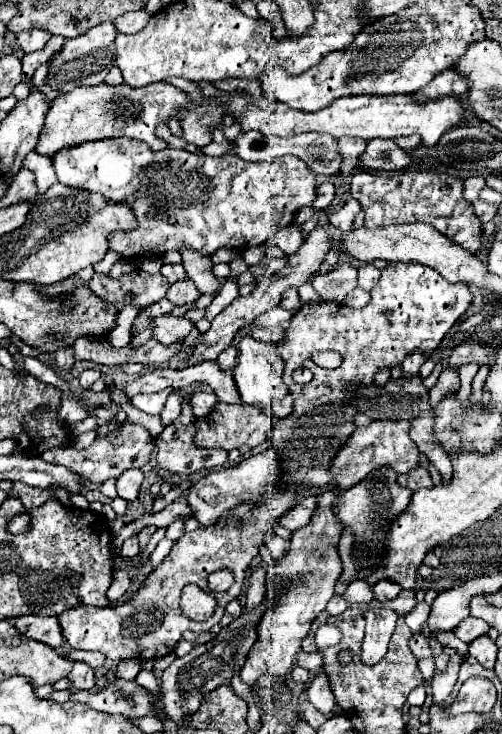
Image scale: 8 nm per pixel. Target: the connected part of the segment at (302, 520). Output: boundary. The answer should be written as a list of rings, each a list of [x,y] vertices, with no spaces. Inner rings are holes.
[[[313,496],[301,498],[291,510],[287,510],[287,512],[277,520],[277,524],[283,526],[283,528],[287,528],[287,530],[291,530],[291,532],[297,530],[297,528],[303,528],[303,526],[307,526],[307,522],[311,520],[311,514],[313,514],[315,506],[317,506],[317,500],[315,500]]]

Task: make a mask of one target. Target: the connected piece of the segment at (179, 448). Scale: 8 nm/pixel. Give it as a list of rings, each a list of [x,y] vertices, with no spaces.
[[[191,394],[183,400],[183,412],[181,416],[171,422],[163,434],[157,436],[157,462],[161,468],[187,476],[199,470],[213,470],[227,460],[225,450],[197,450],[193,446],[193,434],[195,434],[195,416],[191,414],[189,404]]]

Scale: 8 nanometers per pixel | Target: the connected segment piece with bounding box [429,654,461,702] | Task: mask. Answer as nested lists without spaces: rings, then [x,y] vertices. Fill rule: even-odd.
[[[453,654],[453,656],[449,658],[447,668],[435,672],[435,676],[433,676],[431,682],[429,682],[435,702],[443,702],[443,700],[451,694],[451,690],[453,690],[453,686],[455,686],[455,682],[457,682],[459,666],[461,666],[461,658],[459,658],[457,654]]]

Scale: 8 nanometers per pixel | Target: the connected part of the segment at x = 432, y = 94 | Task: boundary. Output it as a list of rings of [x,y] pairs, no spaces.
[[[453,68],[441,72],[439,76],[435,76],[427,86],[423,86],[421,90],[413,92],[411,96],[415,98],[415,102],[425,104],[429,100],[437,100],[437,98],[445,98],[445,96],[463,96],[467,92],[467,80],[463,80],[463,76],[455,74]]]

